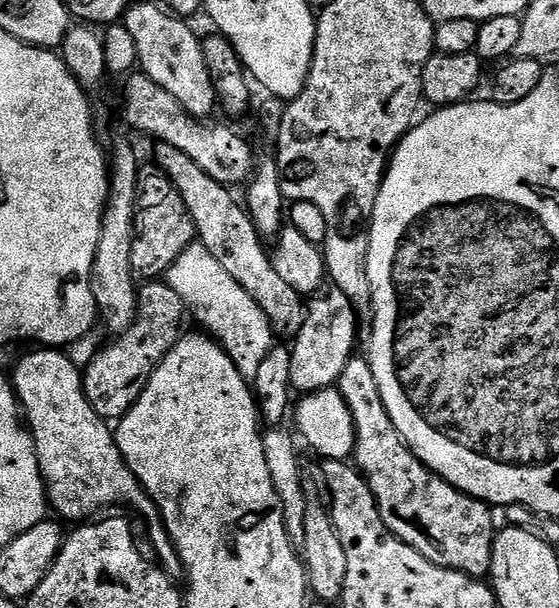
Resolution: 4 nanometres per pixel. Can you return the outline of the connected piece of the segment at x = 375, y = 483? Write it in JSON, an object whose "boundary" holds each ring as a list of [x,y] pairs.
{"boundary":[[[364,356],[349,358],[336,388],[340,389],[355,423],[353,457],[356,468],[369,484],[386,527],[400,541],[415,547],[419,555],[431,559],[431,563],[466,573],[468,577],[488,578],[495,536],[494,510],[486,502],[470,497],[442,479],[410,451],[395,423],[391,423],[387,407],[383,407],[375,371],[371,371]]]}

